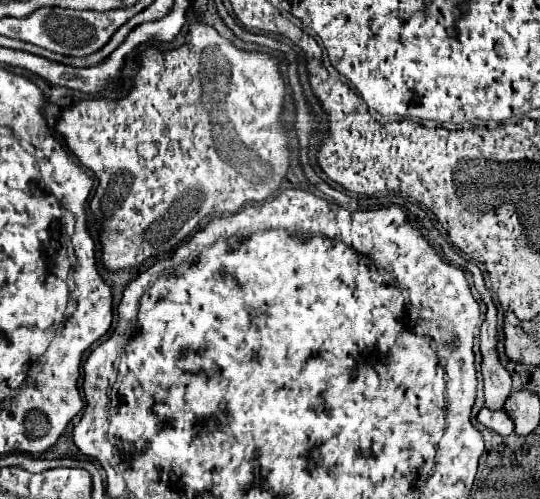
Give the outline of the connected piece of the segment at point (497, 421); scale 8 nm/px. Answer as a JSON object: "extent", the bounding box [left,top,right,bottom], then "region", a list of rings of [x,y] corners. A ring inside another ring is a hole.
{"extent":[477,406,513,436],"region":[[[483,406],[479,410],[479,414],[477,414],[477,420],[483,426],[499,432],[501,436],[509,436],[513,432],[513,420],[509,420],[509,416],[505,416],[505,410],[503,408],[499,412],[489,412],[489,408]]]}

